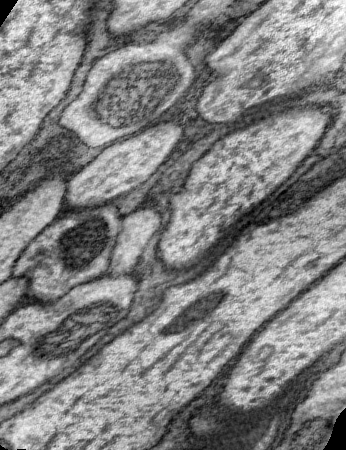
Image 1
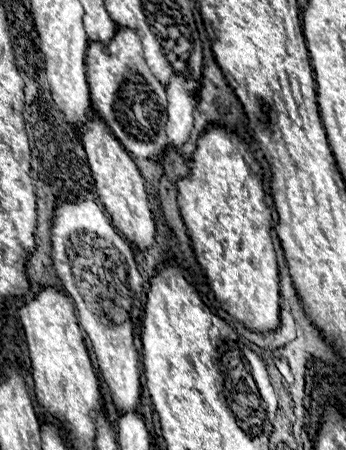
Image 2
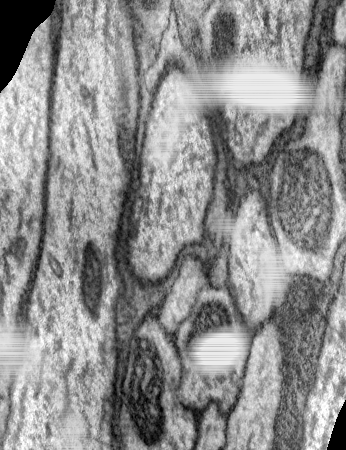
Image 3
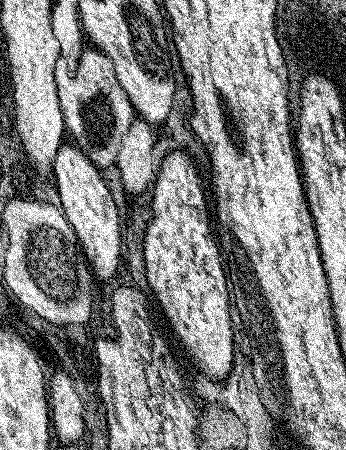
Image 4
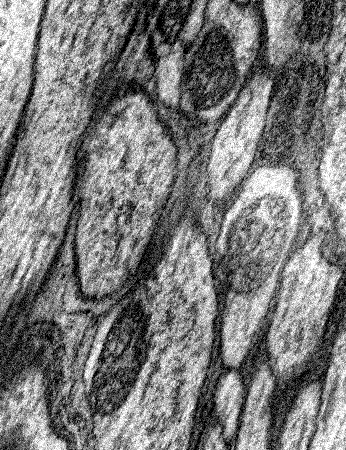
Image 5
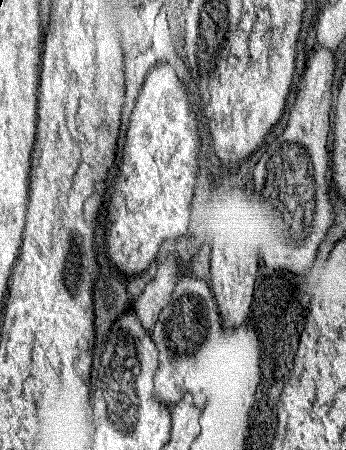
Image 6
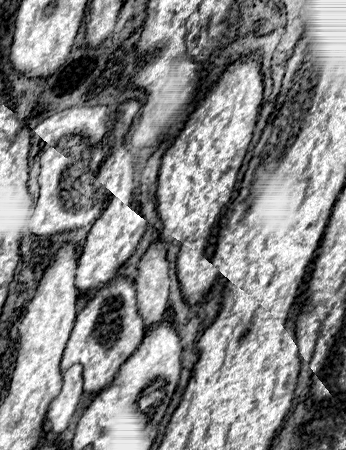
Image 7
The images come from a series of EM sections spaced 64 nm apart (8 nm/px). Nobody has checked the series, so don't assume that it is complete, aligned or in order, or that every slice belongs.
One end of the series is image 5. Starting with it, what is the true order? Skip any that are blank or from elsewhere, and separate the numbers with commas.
5, 2, 6, 3, 1, 4, 7

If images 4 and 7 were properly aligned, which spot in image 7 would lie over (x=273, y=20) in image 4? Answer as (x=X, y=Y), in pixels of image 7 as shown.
(x=270, y=448)

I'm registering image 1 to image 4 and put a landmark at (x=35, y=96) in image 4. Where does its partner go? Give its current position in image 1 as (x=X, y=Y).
(x=16, y=223)

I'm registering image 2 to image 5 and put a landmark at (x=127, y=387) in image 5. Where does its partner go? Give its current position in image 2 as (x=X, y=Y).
(x=236, y=419)

